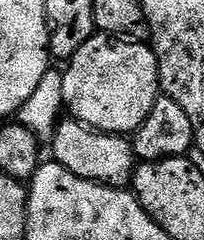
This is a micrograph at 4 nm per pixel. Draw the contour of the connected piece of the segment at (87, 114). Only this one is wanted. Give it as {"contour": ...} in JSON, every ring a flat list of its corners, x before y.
{"contour":[[93,36,66,62,62,75,66,112,88,129,100,133,134,134,161,95,157,59,147,43]]}

